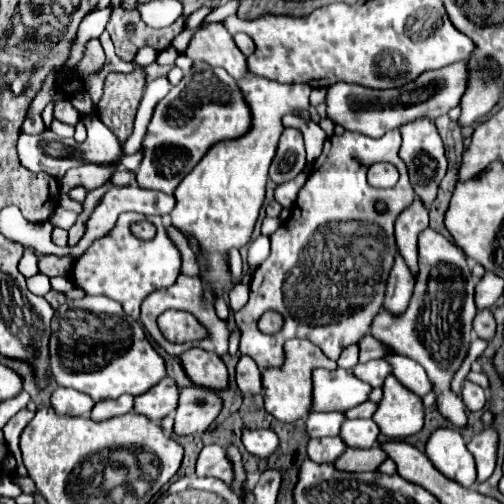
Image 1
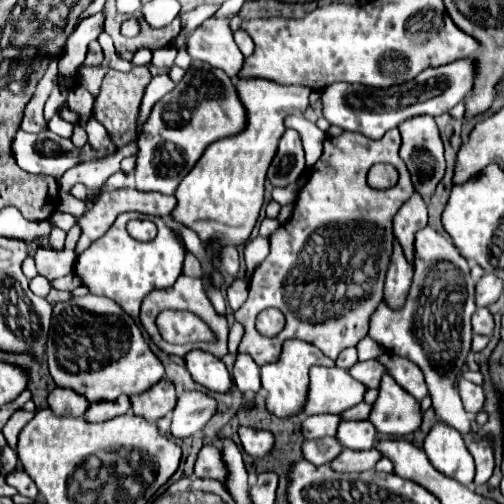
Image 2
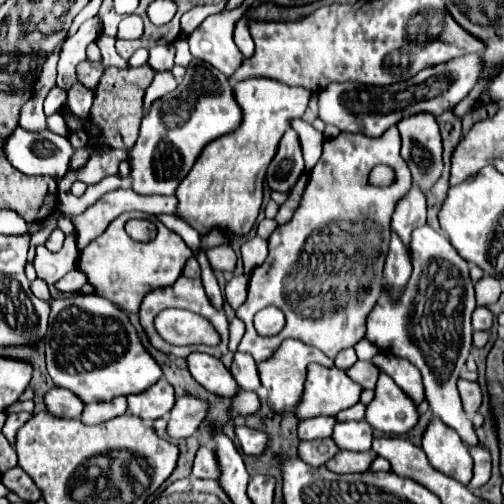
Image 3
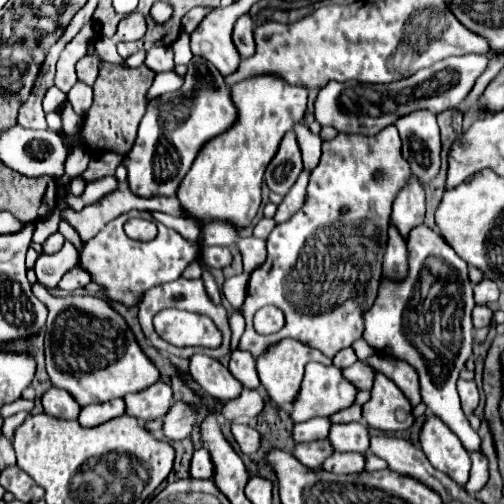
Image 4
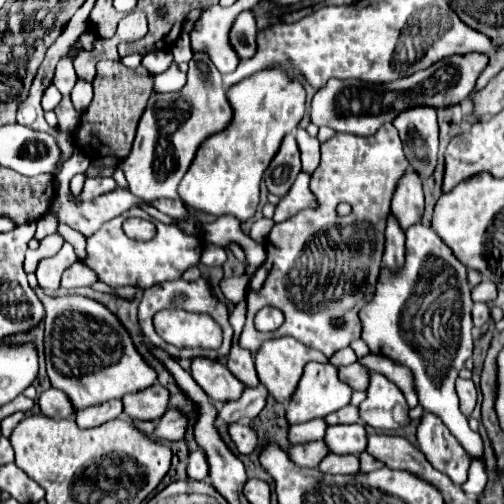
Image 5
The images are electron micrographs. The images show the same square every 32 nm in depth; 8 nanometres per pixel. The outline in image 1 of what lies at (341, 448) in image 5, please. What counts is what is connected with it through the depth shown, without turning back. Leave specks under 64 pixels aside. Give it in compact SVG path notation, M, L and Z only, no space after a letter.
M346 420L340 428L340 438L348 448L372 448L378 444L378 434L372 420Z

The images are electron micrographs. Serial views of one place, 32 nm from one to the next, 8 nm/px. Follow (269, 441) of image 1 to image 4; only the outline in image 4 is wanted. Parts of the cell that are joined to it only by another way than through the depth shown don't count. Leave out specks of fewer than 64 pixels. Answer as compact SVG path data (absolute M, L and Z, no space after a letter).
M234 422L232 424L232 436L244 454L252 454L260 446L260 434L250 426L242 426L242 424Z

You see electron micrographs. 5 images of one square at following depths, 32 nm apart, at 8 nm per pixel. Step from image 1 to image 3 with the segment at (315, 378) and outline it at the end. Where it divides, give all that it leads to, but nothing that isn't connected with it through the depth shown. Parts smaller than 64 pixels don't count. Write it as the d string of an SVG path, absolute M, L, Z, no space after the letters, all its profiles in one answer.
M310 364L300 404L294 408L298 420L314 416L334 416L356 404L362 388L352 382L344 370Z

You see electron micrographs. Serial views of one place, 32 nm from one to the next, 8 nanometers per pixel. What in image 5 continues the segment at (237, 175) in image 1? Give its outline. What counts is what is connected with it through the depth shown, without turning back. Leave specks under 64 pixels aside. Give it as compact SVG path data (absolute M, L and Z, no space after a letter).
M266 68L234 84L226 96L234 116L222 132L208 136L200 144L178 192L196 210L214 216L232 214L244 222L256 212L262 174L278 152L282 138L300 124L306 112L306 90L284 70Z

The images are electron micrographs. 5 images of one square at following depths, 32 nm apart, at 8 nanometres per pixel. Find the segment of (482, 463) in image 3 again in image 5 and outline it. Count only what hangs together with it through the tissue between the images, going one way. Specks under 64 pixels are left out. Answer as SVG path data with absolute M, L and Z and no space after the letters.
M472 460L472 466L470 466L470 474L468 474L468 480L460 486L468 496L476 498L484 492L486 488L486 482L488 482L488 474L484 472L484 464L480 464L480 460Z

